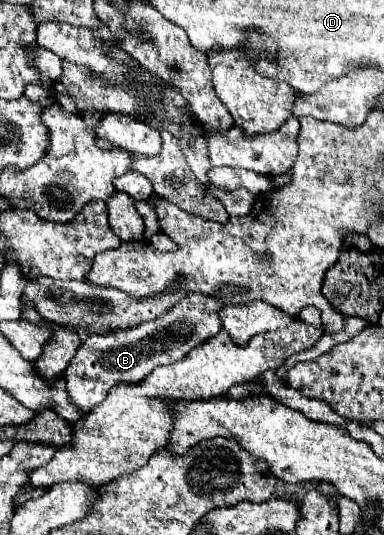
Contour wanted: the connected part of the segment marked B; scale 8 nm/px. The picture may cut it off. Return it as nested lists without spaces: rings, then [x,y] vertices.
[[[190,293],[156,321],[142,323],[126,331],[88,335],[78,347],[74,359],[68,363],[66,371],[62,373],[70,401],[86,415],[106,399],[106,393],[114,383],[138,383],[154,367],[176,363],[190,349],[202,345],[206,339],[214,337],[222,329],[222,321],[218,315],[220,309],[222,301],[214,299],[212,295]]]

